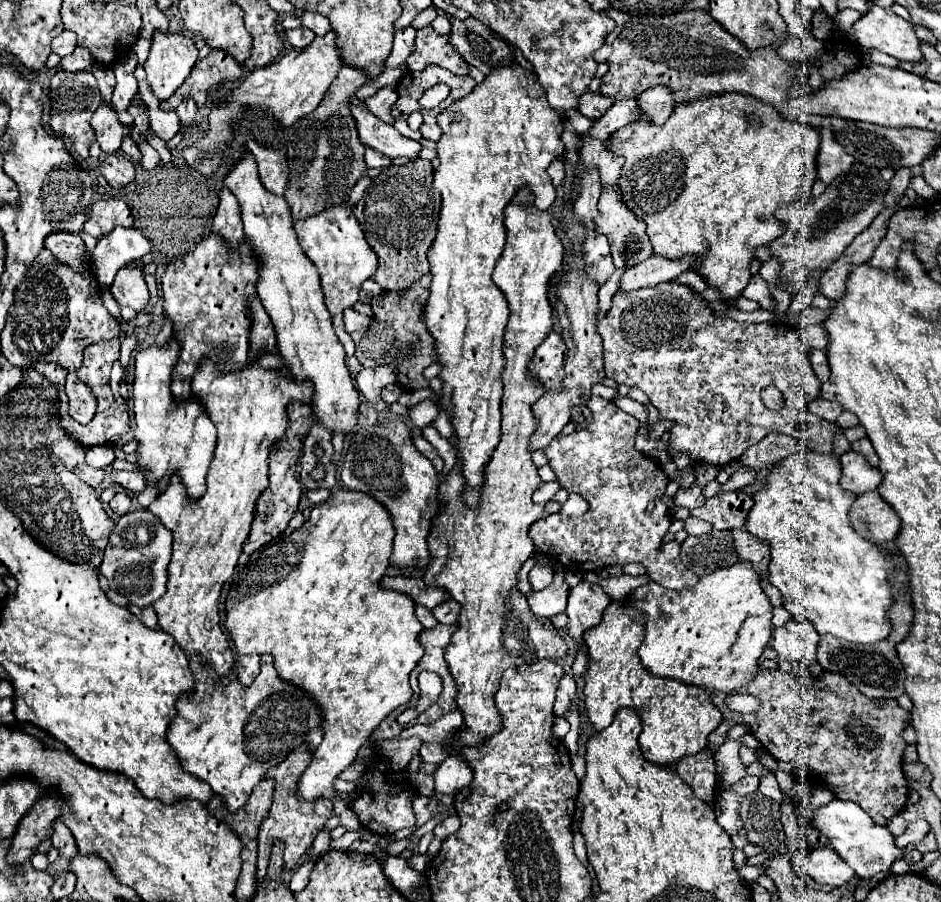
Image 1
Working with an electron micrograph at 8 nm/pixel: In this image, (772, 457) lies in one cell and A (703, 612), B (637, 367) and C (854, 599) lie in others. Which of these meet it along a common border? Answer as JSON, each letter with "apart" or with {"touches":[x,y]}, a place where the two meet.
{"A":"apart","B":{"touches":[762,438]},"C":{"touches":[786,458]}}

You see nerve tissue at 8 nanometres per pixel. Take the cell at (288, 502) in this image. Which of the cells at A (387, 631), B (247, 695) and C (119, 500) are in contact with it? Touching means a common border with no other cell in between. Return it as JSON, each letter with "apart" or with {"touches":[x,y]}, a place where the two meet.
{"A":{"touches":[265,545]},"B":"apart","C":"apart"}

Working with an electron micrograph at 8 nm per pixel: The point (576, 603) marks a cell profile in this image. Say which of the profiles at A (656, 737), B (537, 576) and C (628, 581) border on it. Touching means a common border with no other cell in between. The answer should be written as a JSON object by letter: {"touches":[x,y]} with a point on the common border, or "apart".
{"A":{"touches":[599,621]},"B":"apart","C":{"touches":[600,585]}}

